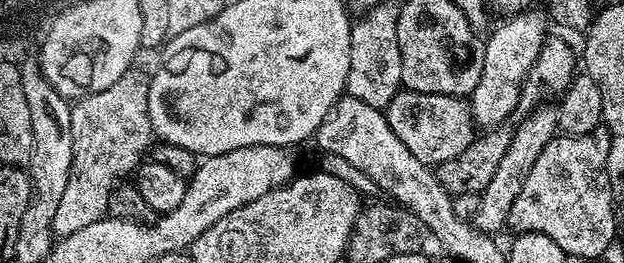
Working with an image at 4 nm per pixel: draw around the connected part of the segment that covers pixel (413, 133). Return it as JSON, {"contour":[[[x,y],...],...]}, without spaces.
{"contour":[[[401,88],[383,112],[391,130],[398,135],[407,150],[429,167],[438,167],[442,162],[462,155],[466,145],[476,136],[472,109],[463,97]]]}

